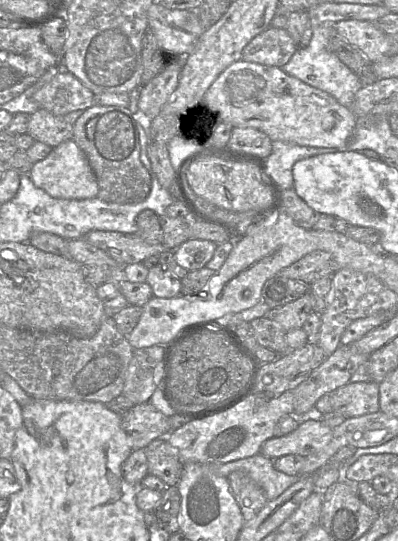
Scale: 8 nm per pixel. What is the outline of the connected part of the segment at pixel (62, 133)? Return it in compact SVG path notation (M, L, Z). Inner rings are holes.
M39 109L29 117L27 133L35 141L54 148L73 138L73 125L66 122L64 117L56 116L45 109Z

